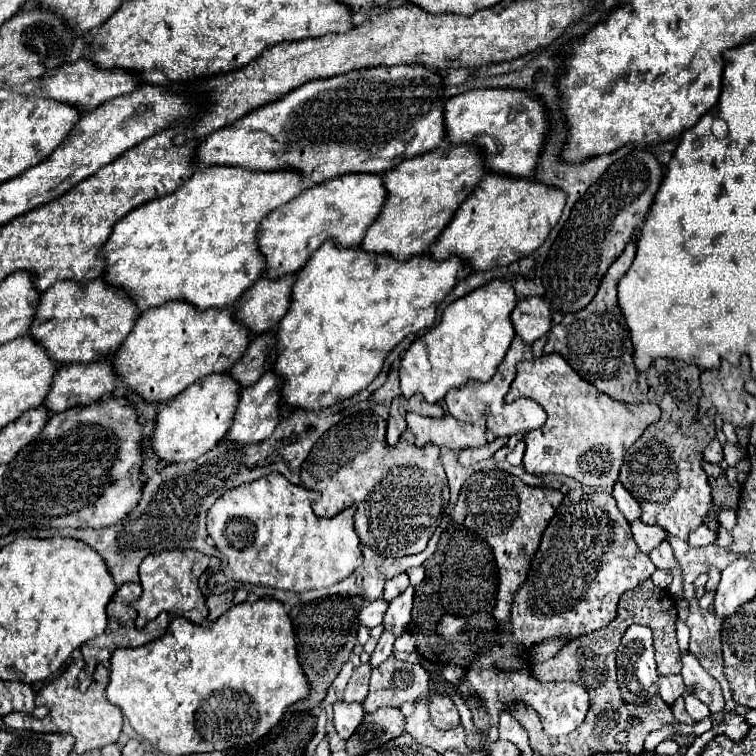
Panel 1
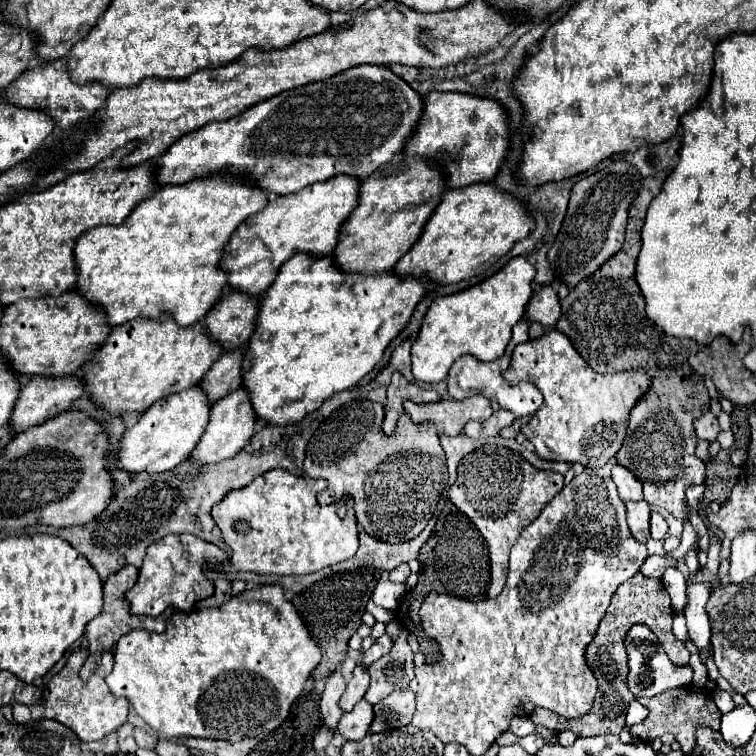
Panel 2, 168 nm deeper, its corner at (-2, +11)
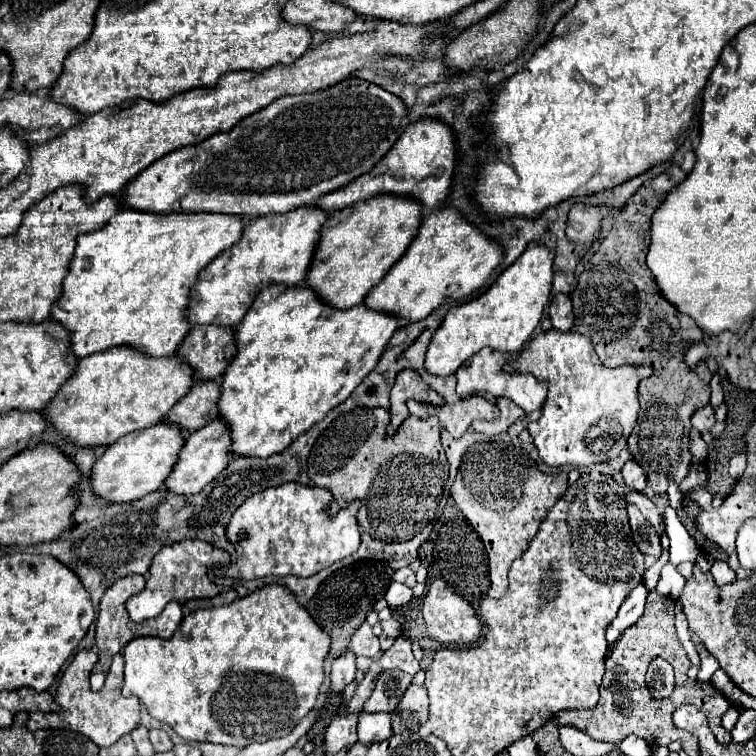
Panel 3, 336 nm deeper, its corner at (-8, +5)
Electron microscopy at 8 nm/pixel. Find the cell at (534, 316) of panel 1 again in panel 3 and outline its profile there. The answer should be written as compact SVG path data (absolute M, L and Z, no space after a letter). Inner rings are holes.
M556 294L548 306L548 316L552 320L552 326L560 332L566 332L572 328L572 302L568 294Z

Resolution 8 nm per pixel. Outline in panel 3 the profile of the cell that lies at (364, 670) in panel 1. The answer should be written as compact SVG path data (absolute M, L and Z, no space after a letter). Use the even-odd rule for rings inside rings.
M344 714L338 720L332 720L326 730L326 754L334 754L352 746L356 742L356 724L358 714Z

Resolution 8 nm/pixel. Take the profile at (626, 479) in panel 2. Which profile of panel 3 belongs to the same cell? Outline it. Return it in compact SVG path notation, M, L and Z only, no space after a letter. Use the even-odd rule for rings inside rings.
M628 460L620 474L622 474L622 484L626 488L634 488L638 492L642 492L646 488L646 474L634 460Z

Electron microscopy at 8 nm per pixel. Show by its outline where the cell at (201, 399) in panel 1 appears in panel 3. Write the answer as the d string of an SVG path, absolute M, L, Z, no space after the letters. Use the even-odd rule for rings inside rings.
M162 422L122 436L106 448L92 468L92 484L96 494L108 502L132 502L160 490L162 482L166 482L166 474L170 474L174 462L178 462L182 442L186 442L186 434L178 434L174 426L162 426Z

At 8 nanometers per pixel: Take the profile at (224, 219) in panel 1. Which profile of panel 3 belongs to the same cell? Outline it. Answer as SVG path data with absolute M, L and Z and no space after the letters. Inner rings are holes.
M120 210L102 230L80 234L70 272L64 278L62 298L52 306L52 318L72 330L72 350L78 358L102 352L110 346L130 344L150 356L170 356L178 342L190 332L188 298L198 274L230 244L234 244L244 230L242 216L214 214L214 212L172 212L150 214L142 210Z

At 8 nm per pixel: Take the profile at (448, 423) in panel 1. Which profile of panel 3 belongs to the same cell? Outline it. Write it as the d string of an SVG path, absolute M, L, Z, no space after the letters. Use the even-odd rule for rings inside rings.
M470 396L468 400L460 400L456 404L444 404L444 406L432 406L432 404L420 404L410 400L408 402L410 414L418 418L430 418L436 416L440 424L454 436L460 438L472 424L472 420L494 420L498 418L498 408L490 404L484 396Z

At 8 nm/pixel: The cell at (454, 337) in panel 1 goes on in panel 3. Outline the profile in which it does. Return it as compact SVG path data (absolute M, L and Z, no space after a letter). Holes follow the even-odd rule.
M530 244L528 250L512 266L508 266L482 296L466 304L452 306L430 340L426 350L426 370L434 376L446 378L484 346L508 354L520 350L538 326L548 302L552 288L552 260L554 252L546 246Z

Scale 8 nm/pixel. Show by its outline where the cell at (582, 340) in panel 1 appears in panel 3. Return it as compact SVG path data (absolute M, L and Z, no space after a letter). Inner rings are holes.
M668 166L662 174L638 188L616 216L612 230L600 242L598 252L586 264L580 282L572 292L574 330L592 338L594 352L604 366L642 366L644 362L650 362L654 368L654 374L640 384L640 414L628 438L628 450L646 470L648 484L658 496L666 496L670 482L678 482L676 478L690 474L690 418L694 410L700 410L710 402L708 382L712 378L706 368L692 370L684 360L686 350L704 338L702 330L694 326L692 318L680 316L676 308L658 294L658 286L646 266L650 218L668 190L684 178L686 174L680 166Z

